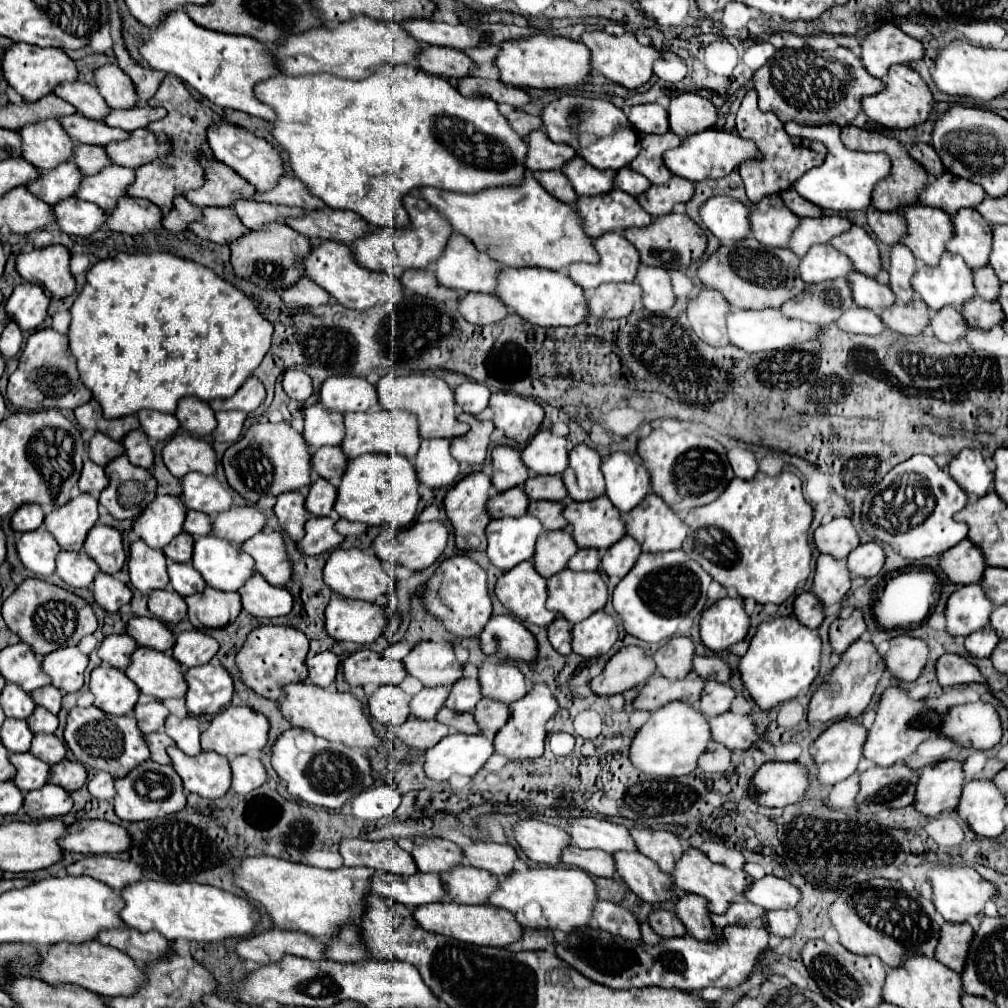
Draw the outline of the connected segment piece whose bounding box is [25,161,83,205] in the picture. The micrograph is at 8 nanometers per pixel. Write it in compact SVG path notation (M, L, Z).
M65 161L49 171L39 171L39 177L25 187L45 203L55 205L57 201L71 197L71 191L75 191L75 183L79 183L79 179L83 179L79 169Z

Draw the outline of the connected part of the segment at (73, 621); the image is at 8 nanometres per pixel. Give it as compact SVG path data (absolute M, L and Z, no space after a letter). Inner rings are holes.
M25 579L11 597L3 603L3 619L7 627L21 637L37 655L47 655L61 647L77 645L85 635L95 633L97 629L97 615L93 607L79 595L51 585L43 579Z

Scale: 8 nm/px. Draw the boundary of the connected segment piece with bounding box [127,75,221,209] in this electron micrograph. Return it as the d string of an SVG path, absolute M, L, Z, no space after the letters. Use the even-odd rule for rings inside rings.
M167 75L157 93L149 99L149 105L151 107L163 107L167 111L167 115L151 125L147 125L147 129L155 135L159 133L165 133L167 139L169 139L169 145L171 145L171 155L165 155L165 157L159 157L159 159L153 159L151 163L145 163L141 165L139 169L135 169L135 181L127 187L127 195L131 197L141 197L141 199L147 199L159 207L171 207L171 199L175 195L181 195L183 191L189 191L189 189L195 189L195 187L201 187L203 185L203 175L201 175L201 165L199 161L195 159L195 153L201 149L207 157L213 157L211 149L207 147L207 141L205 141L205 129L213 123L213 121L221 121L219 115L215 115L207 105L199 103L189 91L187 87L183 85L183 81L175 75Z

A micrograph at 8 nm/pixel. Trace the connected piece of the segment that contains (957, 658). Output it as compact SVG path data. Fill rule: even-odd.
M943 655L937 659L937 679L943 687L965 685L965 683L985 683L979 669L961 655Z

